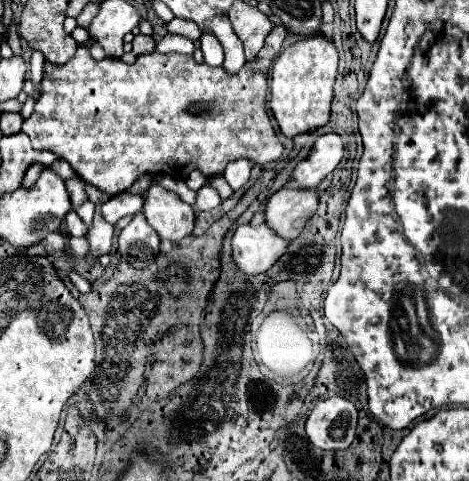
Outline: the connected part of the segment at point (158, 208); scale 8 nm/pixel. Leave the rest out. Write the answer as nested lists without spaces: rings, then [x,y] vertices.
[[[153,184],[147,190],[143,214],[159,238],[169,238],[171,242],[189,236],[195,226],[193,206],[159,184]]]

